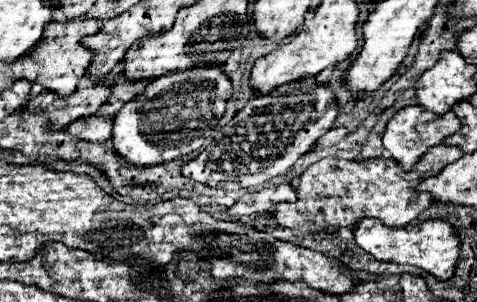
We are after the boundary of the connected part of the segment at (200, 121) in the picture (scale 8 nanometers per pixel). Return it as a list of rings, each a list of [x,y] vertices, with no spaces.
[[[221,67],[161,75],[161,79],[153,79],[137,99],[125,103],[117,113],[111,135],[113,149],[137,167],[181,159],[205,145],[205,137],[217,127],[231,95],[233,85]]]

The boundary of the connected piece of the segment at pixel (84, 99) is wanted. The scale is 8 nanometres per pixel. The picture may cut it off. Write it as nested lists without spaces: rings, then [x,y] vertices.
[[[85,75],[73,95],[61,97],[53,95],[53,91],[43,91],[29,99],[25,111],[45,111],[49,115],[51,127],[63,129],[73,119],[93,115],[109,99],[111,91],[111,85],[107,85],[103,79],[95,81],[91,75]]]

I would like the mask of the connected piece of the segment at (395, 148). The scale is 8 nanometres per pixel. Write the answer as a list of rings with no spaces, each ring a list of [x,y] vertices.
[[[407,105],[401,111],[397,111],[393,115],[393,119],[387,123],[387,129],[383,133],[383,147],[391,153],[391,157],[401,163],[401,167],[405,171],[409,171],[413,167],[413,163],[417,163],[417,159],[433,145],[443,143],[443,139],[451,133],[455,133],[461,127],[459,119],[455,117],[453,111],[447,111],[445,115],[433,115],[429,109],[419,107],[419,105]]]

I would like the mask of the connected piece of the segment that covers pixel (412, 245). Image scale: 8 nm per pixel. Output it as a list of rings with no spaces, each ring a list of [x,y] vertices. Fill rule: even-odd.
[[[361,219],[357,227],[353,227],[353,241],[367,253],[371,253],[377,261],[391,261],[391,263],[403,263],[403,265],[415,265],[421,267],[425,273],[437,277],[439,281],[445,281],[453,277],[457,259],[459,259],[459,237],[451,223],[447,221],[423,221],[415,227],[403,227],[403,229],[391,229],[385,227],[377,219]]]

